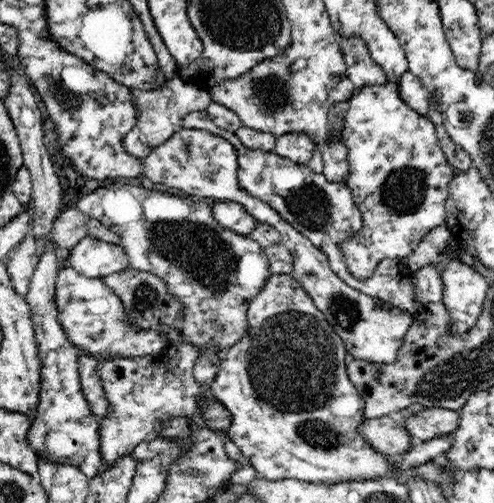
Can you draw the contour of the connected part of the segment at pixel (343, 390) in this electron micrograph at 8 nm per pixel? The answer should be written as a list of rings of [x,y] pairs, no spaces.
[[[290,273],[268,277],[266,285],[248,304],[247,323],[245,337],[226,351],[217,377],[209,383],[207,390],[211,397],[226,405],[233,417],[233,426],[223,437],[230,438],[240,447],[240,452],[252,462],[258,477],[271,481],[292,478],[300,482],[336,485],[354,480],[392,478],[398,472],[403,473],[407,481],[414,478],[438,487],[456,483],[453,469],[439,467],[439,463],[434,461],[408,469],[393,468],[393,459],[382,456],[364,438],[366,401],[349,379],[349,355],[344,342],[314,305],[309,292]]]

